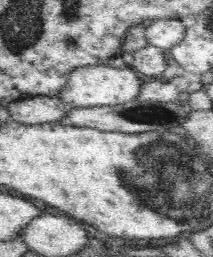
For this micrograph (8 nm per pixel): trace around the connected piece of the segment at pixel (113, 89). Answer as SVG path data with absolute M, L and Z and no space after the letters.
M97 65L77 69L75 73L71 73L67 88L58 95L75 107L117 106L139 99L143 94L144 84L137 72L133 72L132 67L114 68L110 65Z

